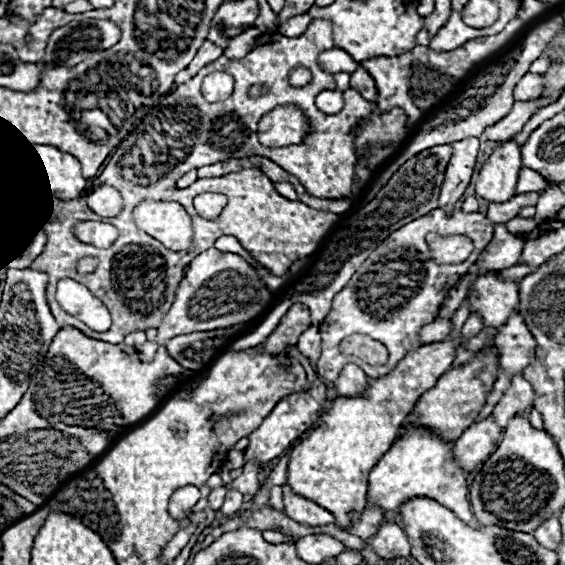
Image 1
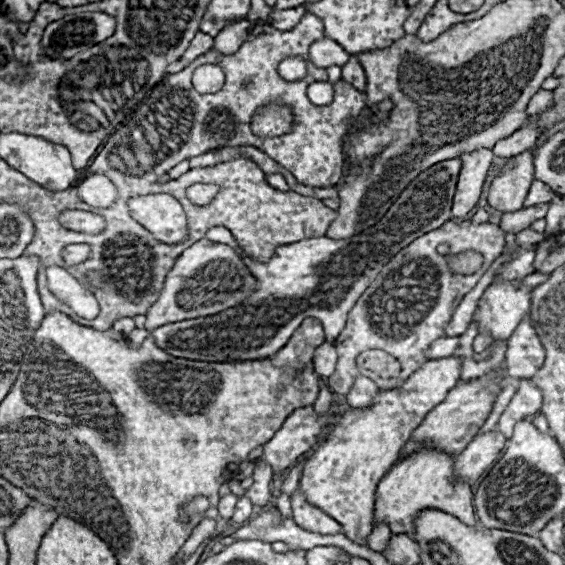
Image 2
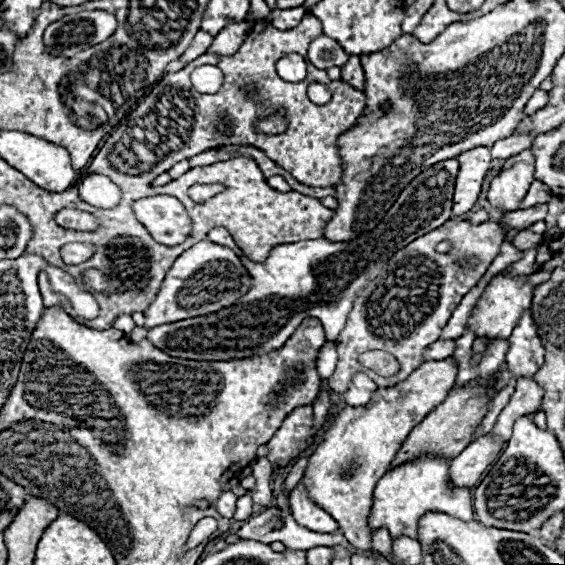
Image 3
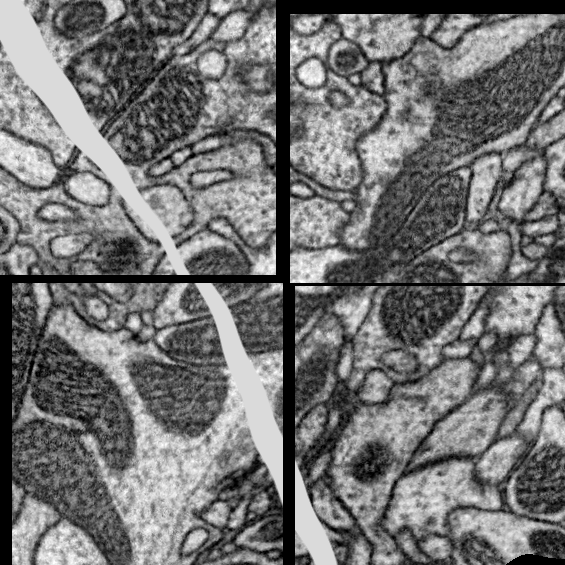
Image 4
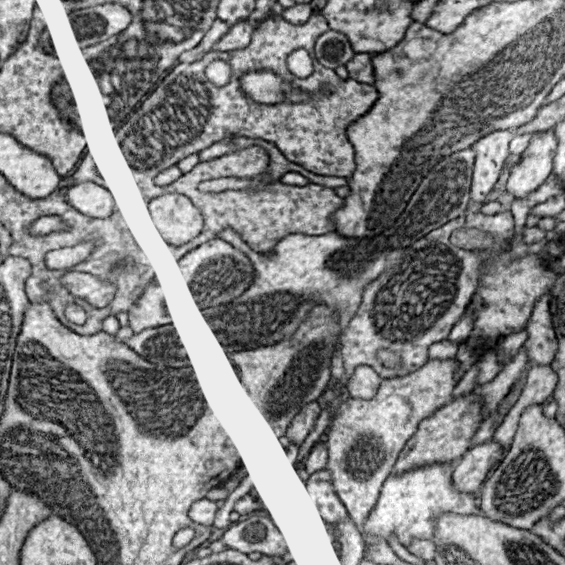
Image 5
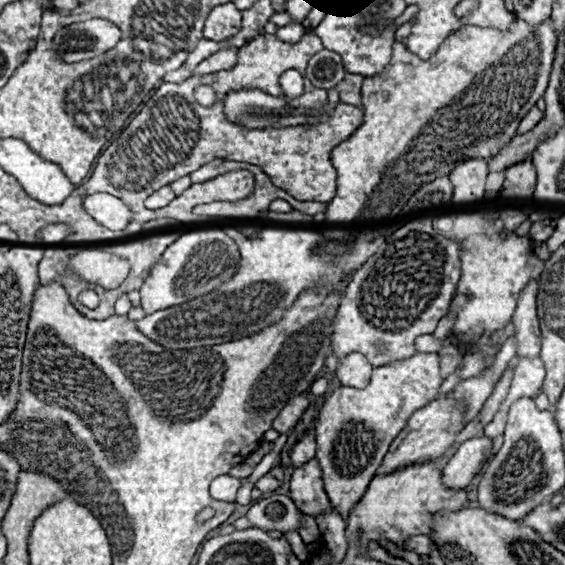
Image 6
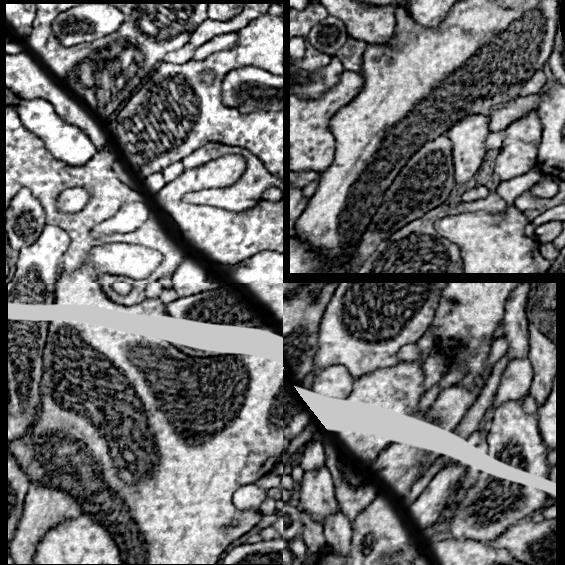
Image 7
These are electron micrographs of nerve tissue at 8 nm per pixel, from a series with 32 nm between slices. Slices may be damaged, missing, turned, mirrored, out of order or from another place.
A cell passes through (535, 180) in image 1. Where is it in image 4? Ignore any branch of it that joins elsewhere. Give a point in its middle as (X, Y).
(548, 205)

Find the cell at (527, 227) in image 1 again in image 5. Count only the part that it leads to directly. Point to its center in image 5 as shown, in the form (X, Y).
(532, 235)

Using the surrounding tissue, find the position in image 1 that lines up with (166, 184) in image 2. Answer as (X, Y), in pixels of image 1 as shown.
(175, 193)

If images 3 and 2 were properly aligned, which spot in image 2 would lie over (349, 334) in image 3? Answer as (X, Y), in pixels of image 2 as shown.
(349, 334)

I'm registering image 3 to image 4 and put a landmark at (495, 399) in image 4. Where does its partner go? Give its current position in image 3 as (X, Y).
(467, 405)

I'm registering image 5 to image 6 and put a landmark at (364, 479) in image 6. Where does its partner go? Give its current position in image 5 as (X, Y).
(375, 485)

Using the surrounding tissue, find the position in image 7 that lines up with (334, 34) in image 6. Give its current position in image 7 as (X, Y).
(337, 1)

